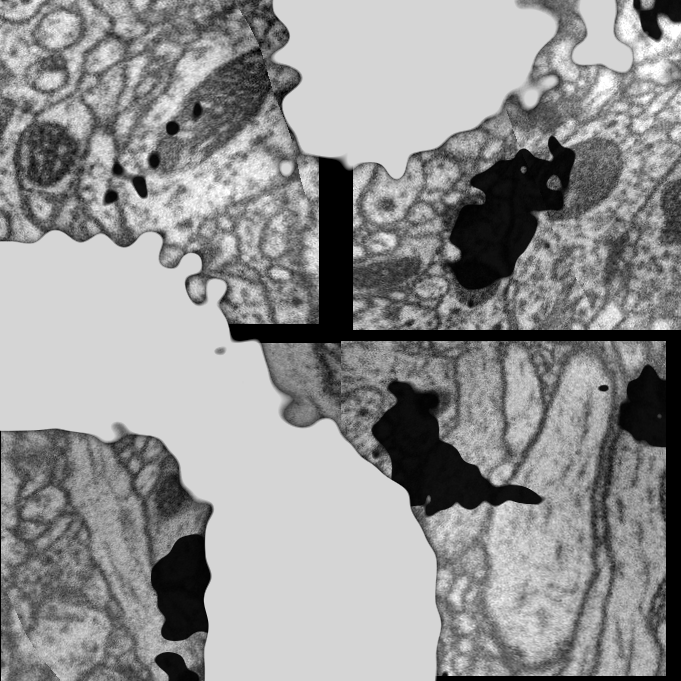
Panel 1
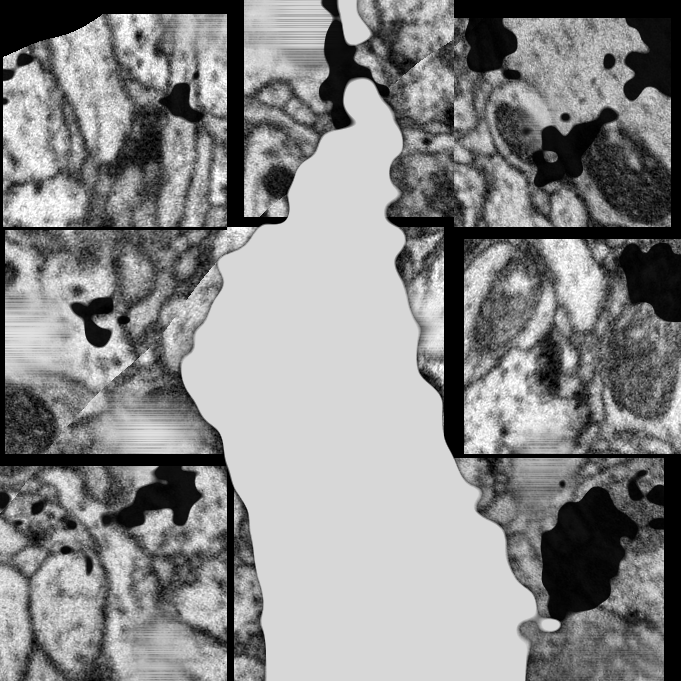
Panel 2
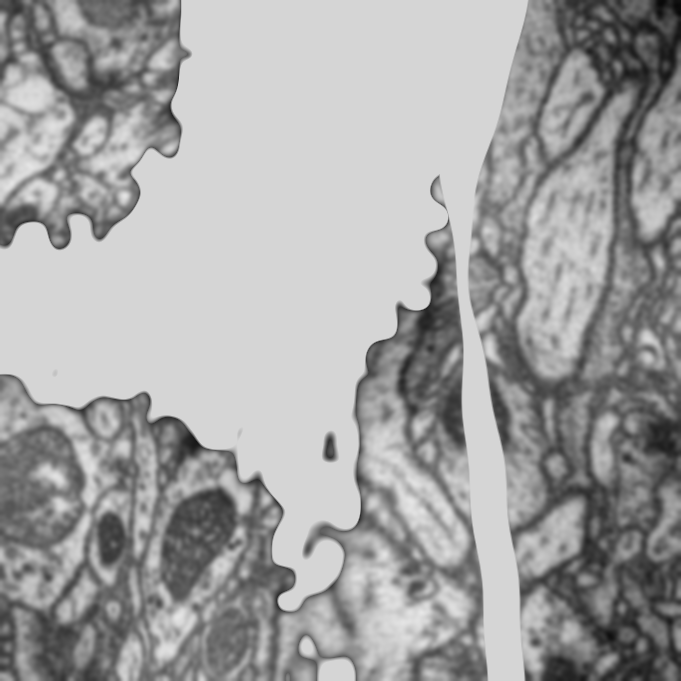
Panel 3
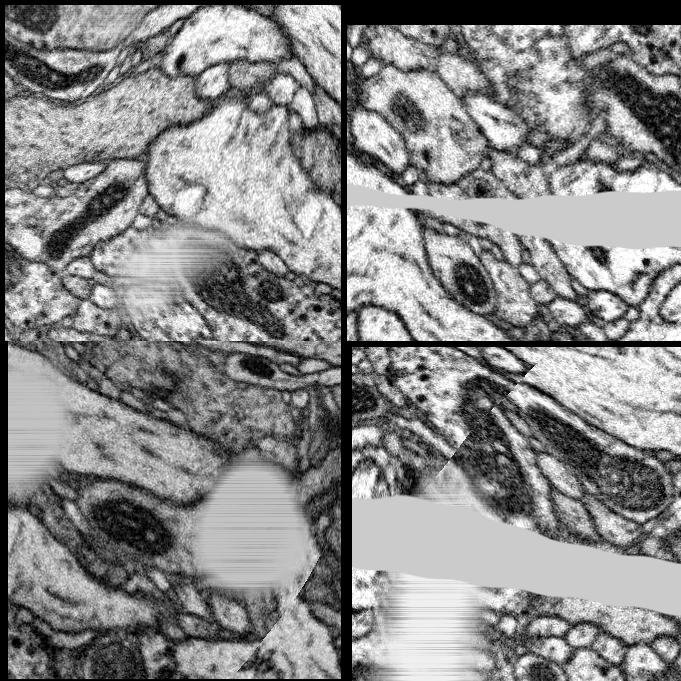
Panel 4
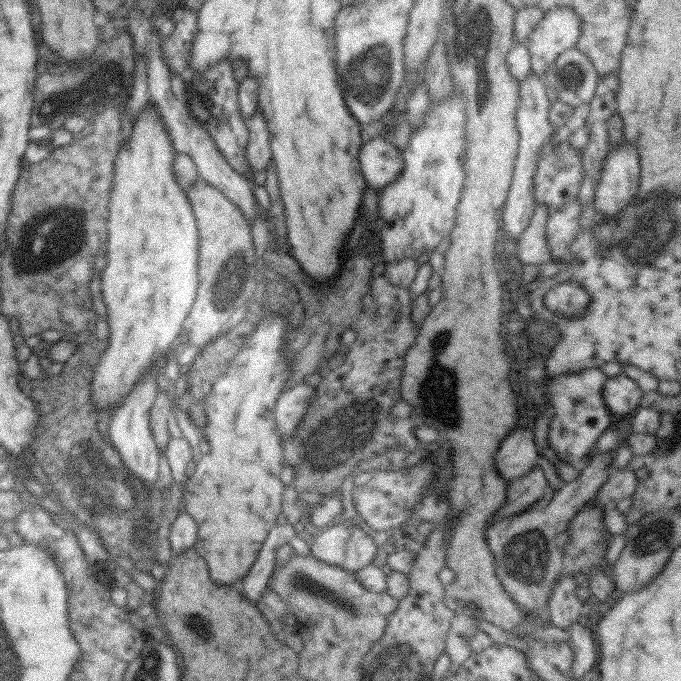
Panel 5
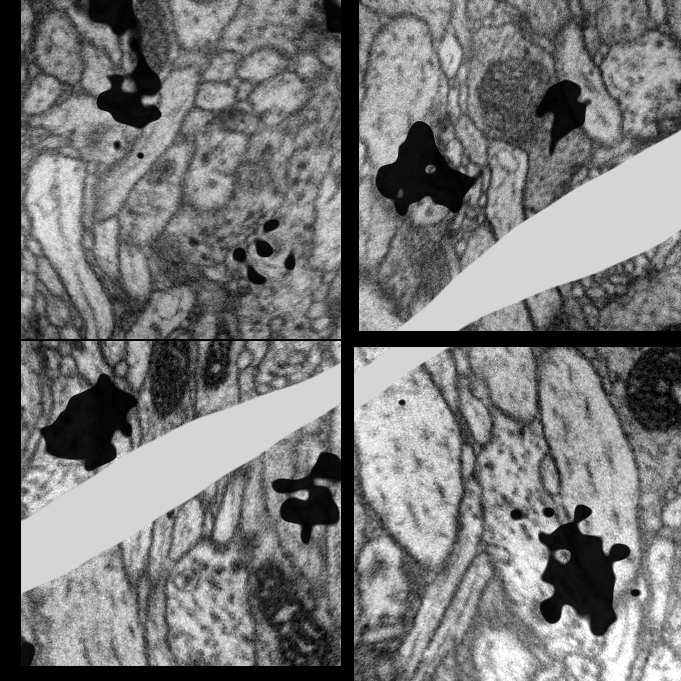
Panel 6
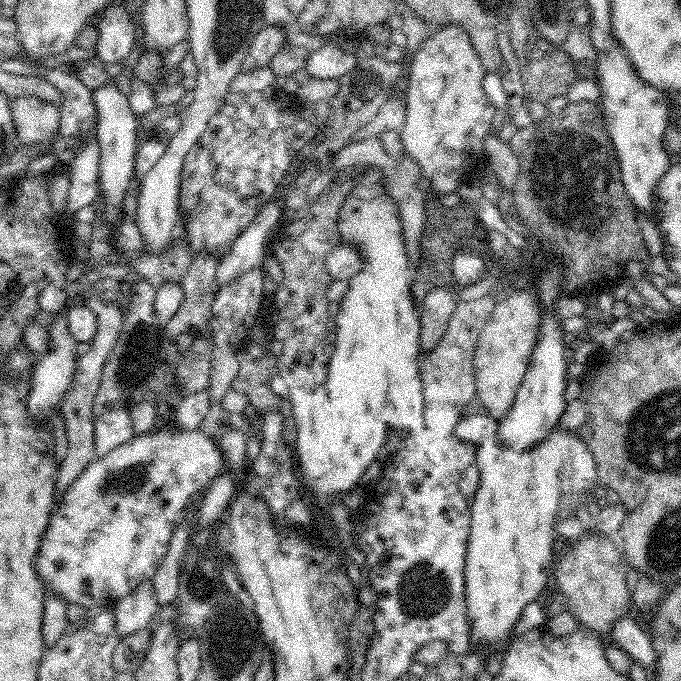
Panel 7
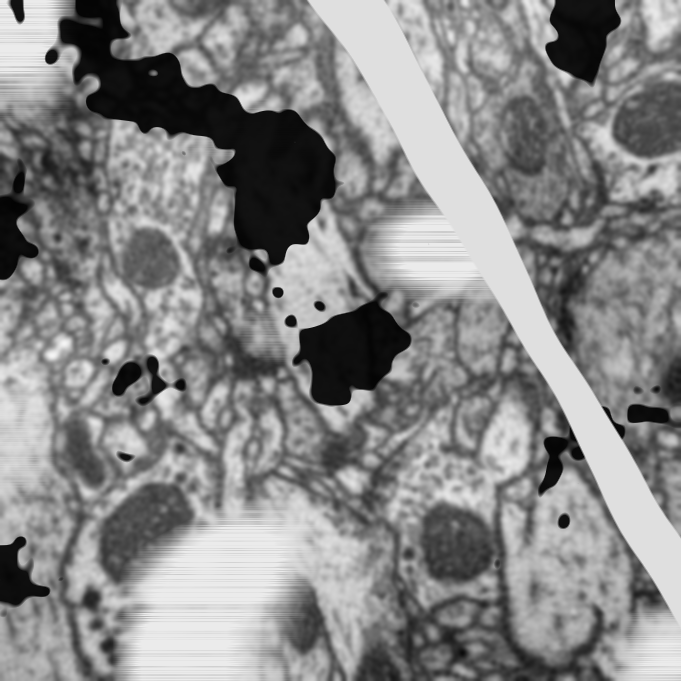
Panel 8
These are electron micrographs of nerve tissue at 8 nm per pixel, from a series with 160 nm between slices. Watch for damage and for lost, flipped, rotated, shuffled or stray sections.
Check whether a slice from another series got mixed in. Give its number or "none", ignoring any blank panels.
2

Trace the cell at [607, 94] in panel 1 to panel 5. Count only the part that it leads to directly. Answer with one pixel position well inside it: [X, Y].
[517, 454]

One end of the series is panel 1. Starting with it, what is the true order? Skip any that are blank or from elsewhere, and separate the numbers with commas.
1, 3, 4, 5, 6, 7, 8

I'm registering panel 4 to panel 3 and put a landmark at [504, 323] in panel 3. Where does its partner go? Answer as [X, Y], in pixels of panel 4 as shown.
[64, 464]

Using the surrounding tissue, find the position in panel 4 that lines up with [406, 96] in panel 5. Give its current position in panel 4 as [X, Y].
[514, 431]

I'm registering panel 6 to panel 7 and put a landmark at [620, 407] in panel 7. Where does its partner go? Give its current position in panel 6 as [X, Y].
[623, 370]

